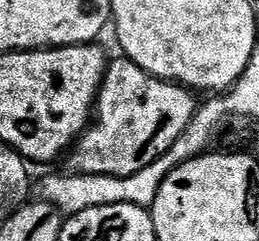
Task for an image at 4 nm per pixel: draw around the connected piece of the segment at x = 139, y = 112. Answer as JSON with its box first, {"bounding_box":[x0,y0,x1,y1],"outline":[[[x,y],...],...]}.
{"bounding_box":[67,57,197,178],"outline":[[[126,57],[117,58],[117,62],[116,59],[109,61],[108,71],[104,74],[104,82],[100,86],[94,107],[94,121],[80,135],[74,149],[67,155],[68,162],[72,165],[69,167],[75,173],[125,178],[134,172],[142,172],[142,168],[154,164],[154,160],[161,158],[171,148],[174,140],[178,140],[178,136],[186,132],[190,120],[196,115],[197,95],[189,87],[147,74]]]}

